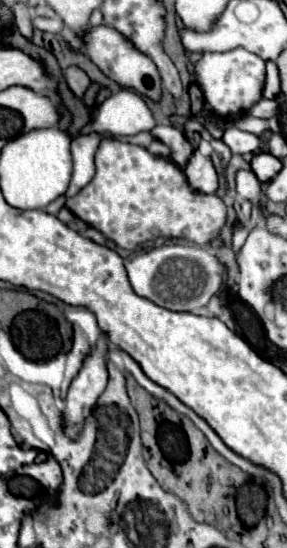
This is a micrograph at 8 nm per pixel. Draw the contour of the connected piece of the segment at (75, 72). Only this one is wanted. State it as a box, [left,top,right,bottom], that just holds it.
[64,67,90,97]

